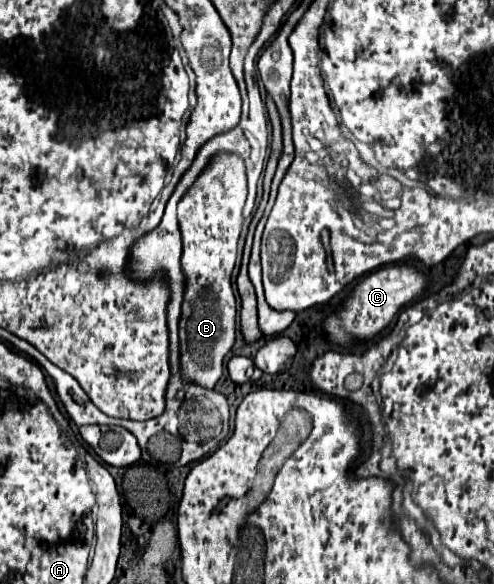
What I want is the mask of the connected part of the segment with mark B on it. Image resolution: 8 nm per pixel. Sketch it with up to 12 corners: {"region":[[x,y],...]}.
{"region":[[215,155],[177,205],[181,377],[213,389],[236,340],[245,163]]}

